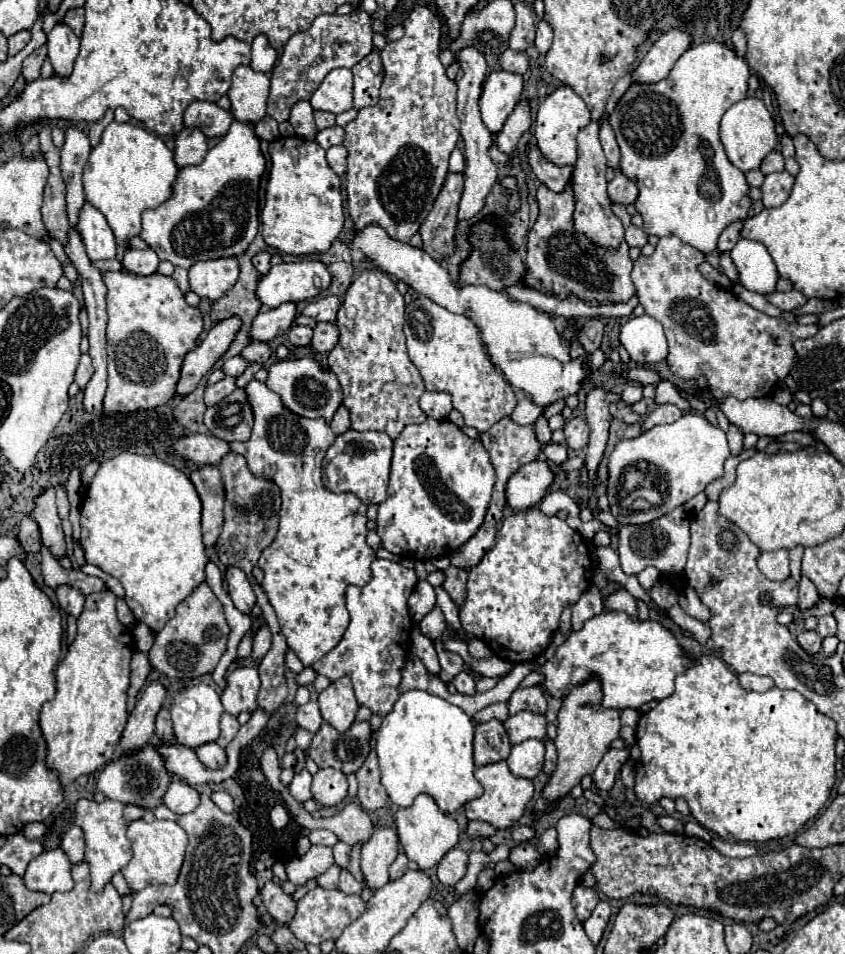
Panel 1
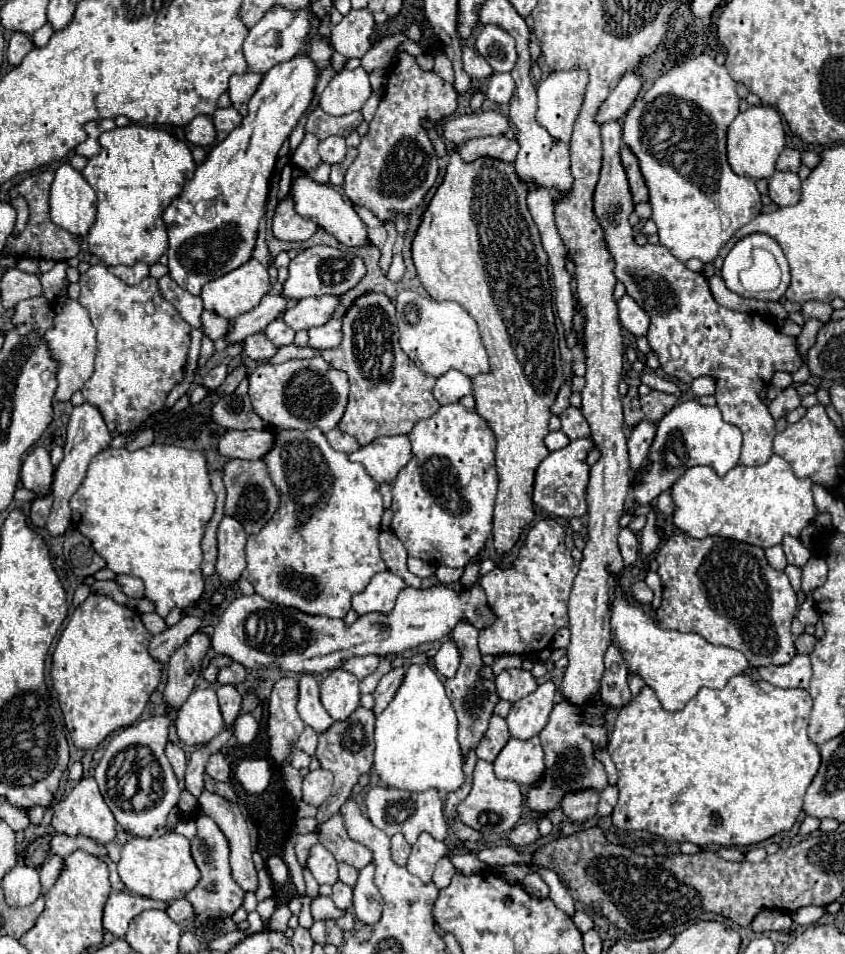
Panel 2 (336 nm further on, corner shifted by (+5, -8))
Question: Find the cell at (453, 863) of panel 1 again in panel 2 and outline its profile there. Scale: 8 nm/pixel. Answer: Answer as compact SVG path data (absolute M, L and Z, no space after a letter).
M442 858L438 864L436 864L436 872L434 872L434 884L438 886L438 888L446 888L448 884L450 884L450 880L452 880L452 876L456 874L456 868L454 868L454 864L450 862L450 858Z

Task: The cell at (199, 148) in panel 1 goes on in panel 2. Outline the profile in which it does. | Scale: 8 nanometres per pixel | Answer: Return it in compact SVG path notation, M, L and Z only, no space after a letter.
M196 116L186 128L184 128L184 136L188 142L192 142L194 146L202 146L208 148L214 144L216 140L216 130L214 124L210 120L210 116Z

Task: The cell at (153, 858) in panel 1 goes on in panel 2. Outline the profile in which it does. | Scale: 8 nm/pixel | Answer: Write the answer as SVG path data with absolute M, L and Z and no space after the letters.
M172 832L166 836L152 836L152 838L130 838L122 846L122 858L118 862L118 874L124 886L138 896L174 902L186 896L200 880L200 872L190 854L188 838Z

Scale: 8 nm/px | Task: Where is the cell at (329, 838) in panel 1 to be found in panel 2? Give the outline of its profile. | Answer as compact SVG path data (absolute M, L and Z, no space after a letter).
M340 862L340 864L338 864L338 876L340 876L340 880L342 880L344 884L354 886L354 884L356 884L356 878L358 878L358 870L356 870L354 866L348 866L348 864Z

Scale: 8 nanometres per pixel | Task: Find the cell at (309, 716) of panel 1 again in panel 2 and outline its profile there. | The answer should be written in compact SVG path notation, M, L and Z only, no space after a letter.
M306 726L304 730L302 730L302 734L300 734L300 738L298 738L298 742L296 742L296 746L300 748L300 750L304 750L306 754L310 754L310 756L314 756L314 750L316 750L316 744L318 744L318 734L310 728L310 726Z

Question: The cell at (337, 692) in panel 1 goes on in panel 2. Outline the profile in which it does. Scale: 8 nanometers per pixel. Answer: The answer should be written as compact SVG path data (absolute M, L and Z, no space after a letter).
M332 670L320 684L320 698L332 720L346 720L360 704L360 680L346 670Z

